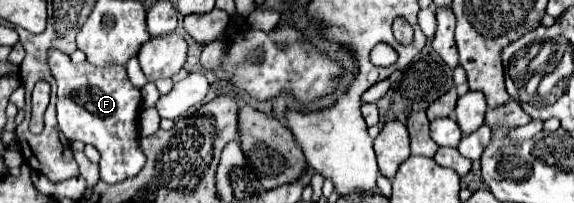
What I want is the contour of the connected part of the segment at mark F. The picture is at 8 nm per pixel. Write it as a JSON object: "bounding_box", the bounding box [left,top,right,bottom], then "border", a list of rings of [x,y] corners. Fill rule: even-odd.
{"bounding_box":[48,49,146,183],"border":[[[50,49],[48,53],[48,67],[52,77],[58,85],[58,127],[70,141],[82,141],[90,143],[100,151],[100,179],[104,183],[118,183],[128,177],[134,177],[146,163],[146,155],[140,149],[140,111],[142,111],[142,93],[134,85],[130,85],[130,79],[126,75],[124,65],[108,65],[108,67],[96,67],[88,61],[84,63],[72,63],[68,55],[64,55],[58,49]]]}

